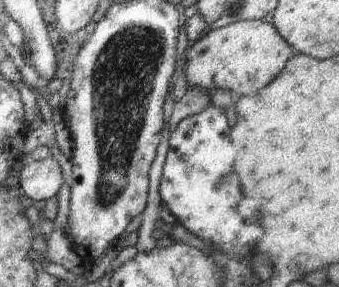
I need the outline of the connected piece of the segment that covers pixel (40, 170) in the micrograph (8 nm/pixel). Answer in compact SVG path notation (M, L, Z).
M52 156L41 162L30 158L19 172L19 182L19 187L24 194L36 204L42 205L50 198L57 197L63 182L61 167Z

